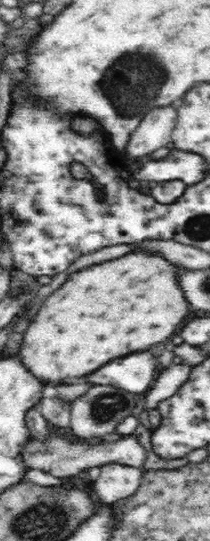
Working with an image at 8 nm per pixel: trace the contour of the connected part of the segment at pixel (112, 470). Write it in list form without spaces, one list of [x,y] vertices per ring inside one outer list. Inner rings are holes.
[[[119,463],[102,465],[99,477],[93,482],[94,493],[108,505],[129,498],[140,487],[144,470]]]

